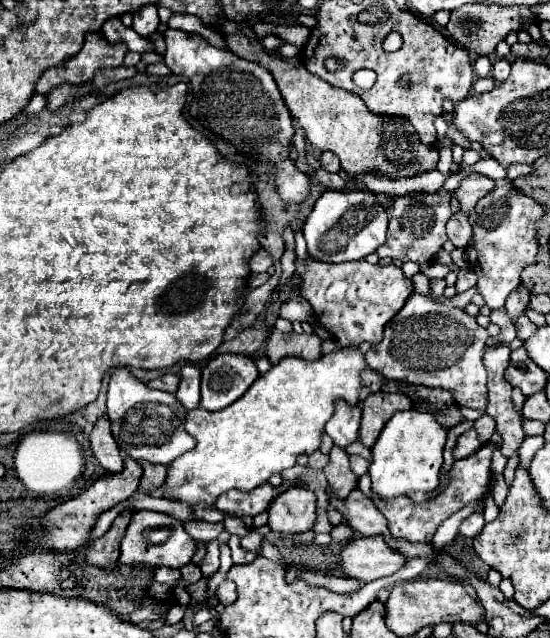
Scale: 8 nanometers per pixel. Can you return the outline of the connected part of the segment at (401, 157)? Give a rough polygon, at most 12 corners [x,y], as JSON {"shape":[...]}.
{"shape":[[224,19],[226,45],[274,75],[316,149],[352,181],[436,169],[408,119],[376,115]]}

